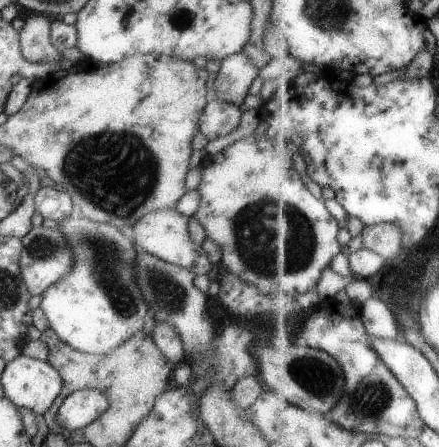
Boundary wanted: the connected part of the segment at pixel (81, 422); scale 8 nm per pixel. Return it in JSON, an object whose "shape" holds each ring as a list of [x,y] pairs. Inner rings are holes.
{"shape":[[[74,390],[58,407],[56,421],[68,431],[76,431],[100,417],[107,407],[110,403],[103,391]]]}

